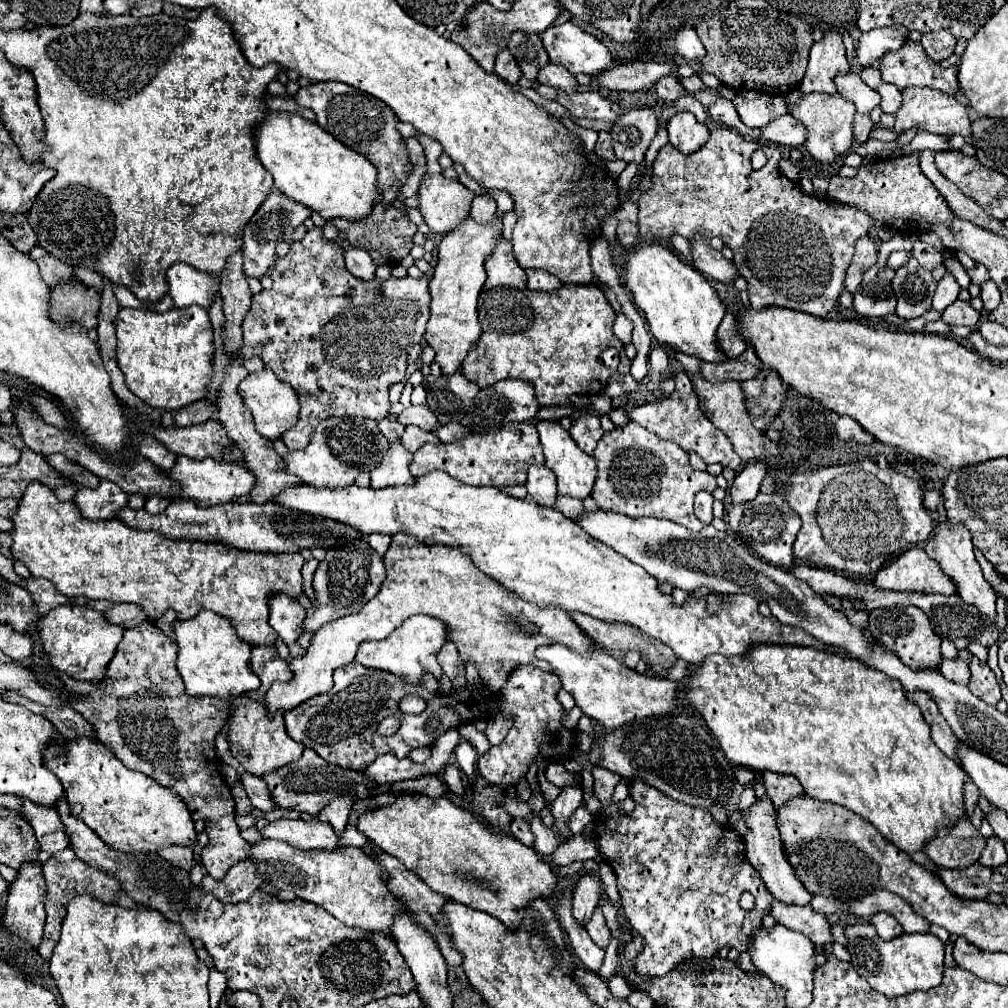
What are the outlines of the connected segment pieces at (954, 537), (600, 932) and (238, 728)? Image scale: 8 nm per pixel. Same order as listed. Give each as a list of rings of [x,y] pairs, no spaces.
[[[937,518],[935,536],[931,536],[927,540],[925,552],[929,554],[929,558],[933,558],[941,566],[941,570],[947,576],[951,576],[951,580],[957,586],[959,596],[965,602],[977,606],[985,618],[989,618],[989,620],[997,618],[997,614],[995,614],[995,600],[997,600],[997,596],[995,596],[991,584],[981,574],[981,566],[979,566],[979,562],[975,560],[975,554],[973,554],[971,534],[967,532],[967,528],[963,524],[951,524],[947,518]]]
[[[601,908],[595,910],[595,914],[593,914],[593,918],[591,918],[591,922],[587,924],[585,930],[589,932],[591,940],[593,940],[597,946],[601,946],[601,948],[607,948],[607,946],[609,946],[611,930],[609,930],[607,924],[605,924],[605,918],[603,918],[603,914],[601,914]]]
[[[237,696],[233,700],[233,712],[229,718],[227,740],[229,740],[231,754],[243,766],[243,770],[253,776],[259,776],[259,778],[279,770],[281,766],[287,766],[287,764],[299,760],[305,750],[305,746],[301,742],[295,742],[293,738],[289,738],[283,716],[269,718],[263,704],[253,702],[247,696]]]

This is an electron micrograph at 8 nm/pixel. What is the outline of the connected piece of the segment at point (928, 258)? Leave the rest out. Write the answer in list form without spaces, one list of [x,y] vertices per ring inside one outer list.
[[[923,241],[914,244],[911,254],[917,259],[919,264],[926,270],[929,270],[929,272],[932,272],[933,269],[942,264],[944,260],[939,251]]]

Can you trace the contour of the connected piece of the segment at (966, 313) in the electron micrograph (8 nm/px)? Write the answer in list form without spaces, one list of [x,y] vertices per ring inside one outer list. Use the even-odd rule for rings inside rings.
[[[953,302],[945,312],[943,312],[943,322],[953,326],[953,324],[961,324],[961,326],[969,326],[973,328],[977,322],[981,320],[981,312],[975,310],[969,302]]]

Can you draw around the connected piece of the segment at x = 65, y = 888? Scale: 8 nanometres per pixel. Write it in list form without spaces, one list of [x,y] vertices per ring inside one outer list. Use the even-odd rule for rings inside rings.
[[[65,848],[63,852],[53,854],[45,864],[43,864],[43,878],[47,882],[47,900],[45,900],[45,910],[47,910],[47,922],[45,922],[45,934],[43,938],[51,938],[53,942],[57,942],[61,933],[61,920],[63,920],[63,912],[65,906],[81,894],[89,894],[91,898],[103,902],[103,904],[115,904],[115,900],[119,898],[121,886],[119,880],[115,876],[107,876],[107,872],[99,872],[97,868],[91,868],[89,864],[85,864],[75,852],[71,852],[71,848]]]

